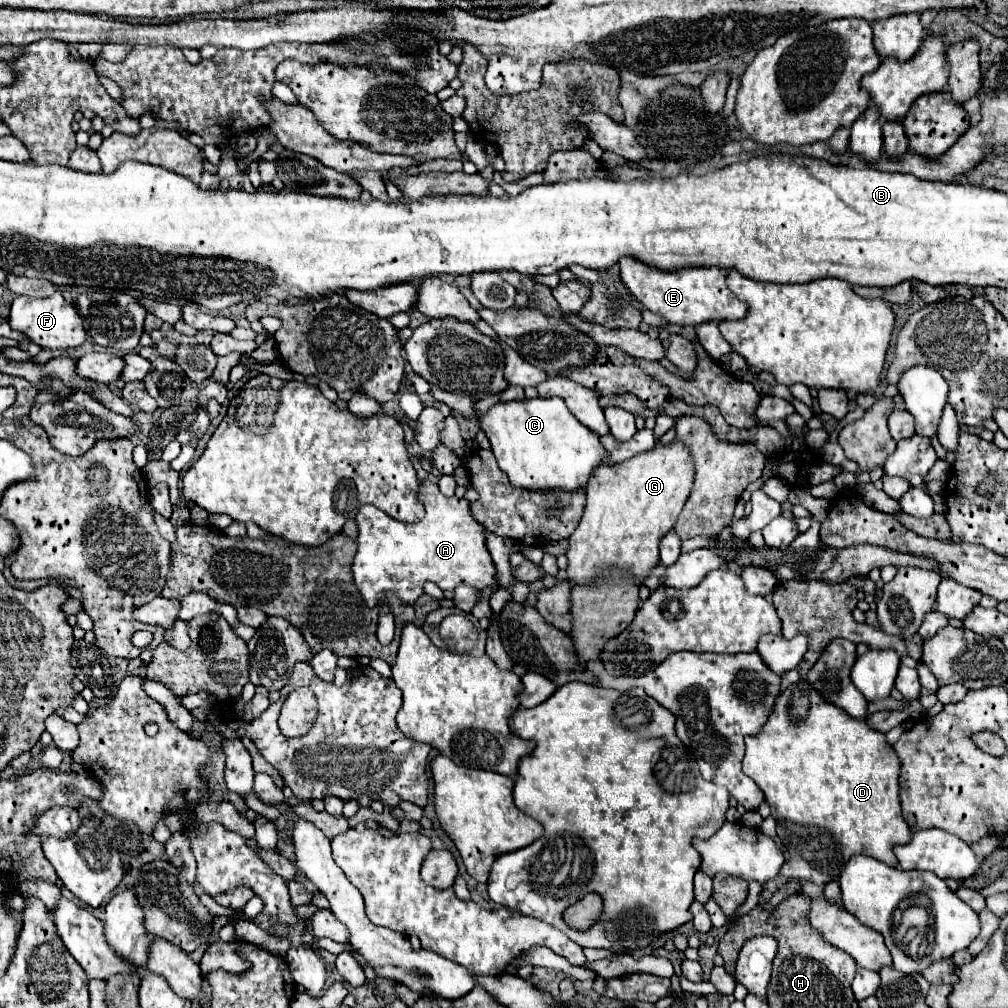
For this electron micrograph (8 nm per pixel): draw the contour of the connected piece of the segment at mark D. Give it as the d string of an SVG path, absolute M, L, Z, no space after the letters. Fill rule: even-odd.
M799 680L783 690L769 722L755 738L749 736L745 746L743 772L763 790L765 800L771 806L771 816L777 820L777 836L791 856L781 870L783 876L825 886L839 878L845 864L855 854L873 856L891 868L897 866L893 846L907 844L911 838L911 830L901 814L897 792L899 760L895 750L885 742L885 734L869 728L865 718L851 718L841 708L821 700L807 680Z

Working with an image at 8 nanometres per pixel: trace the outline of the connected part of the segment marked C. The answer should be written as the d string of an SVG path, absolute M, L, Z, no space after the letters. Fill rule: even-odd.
M561 398L499 402L485 416L479 416L479 426L491 442L499 468L515 488L575 492L585 488L595 468L607 460L599 436L575 418Z

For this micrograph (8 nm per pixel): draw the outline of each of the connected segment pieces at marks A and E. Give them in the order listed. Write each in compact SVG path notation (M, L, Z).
M431 480L421 482L419 500L425 506L425 518L415 524L395 522L377 506L361 506L355 516L359 536L357 554L353 560L353 582L363 600L375 608L379 594L393 592L403 604L413 604L423 584L435 582L441 590L453 590L459 584L469 584L477 590L491 586L495 580L495 566L485 548L485 532L469 512L469 502L457 496L443 496L439 486Z
M621 258L621 280L627 290L653 314L669 324L699 326L705 322L739 320L747 314L749 306L739 300L725 284L725 272L719 268L685 268L683 272L659 272L641 264L639 260Z

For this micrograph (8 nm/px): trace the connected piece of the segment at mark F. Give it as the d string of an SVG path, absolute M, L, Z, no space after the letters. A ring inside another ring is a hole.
M55 292L49 298L33 298L33 296L17 296L11 304L9 326L13 330L23 332L31 342L49 350L67 350L81 346L85 342L85 328L77 308L63 300L61 292Z

